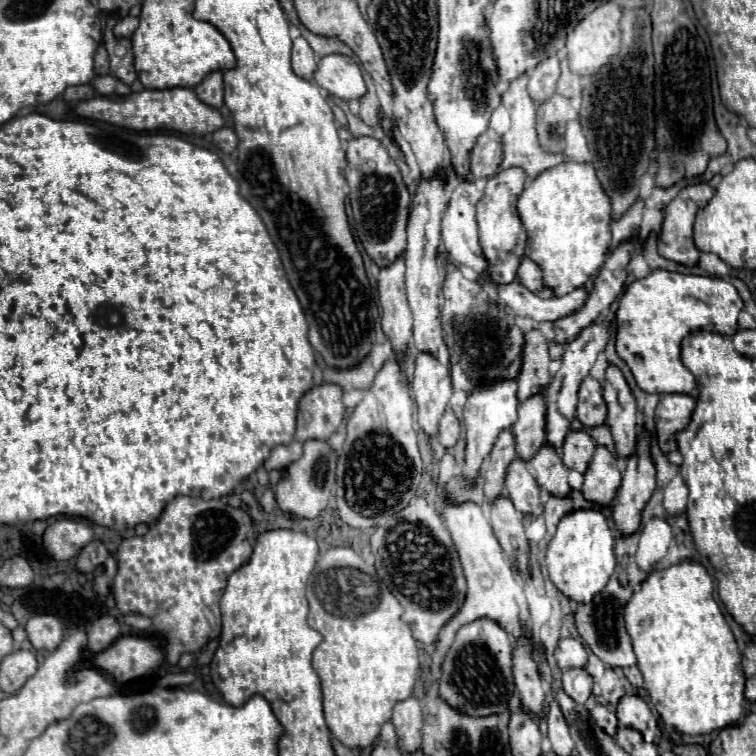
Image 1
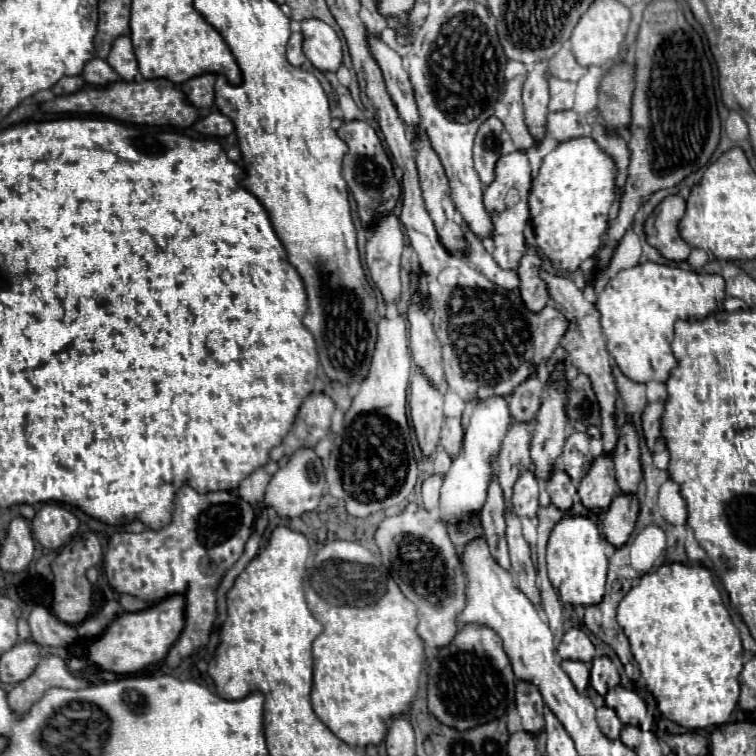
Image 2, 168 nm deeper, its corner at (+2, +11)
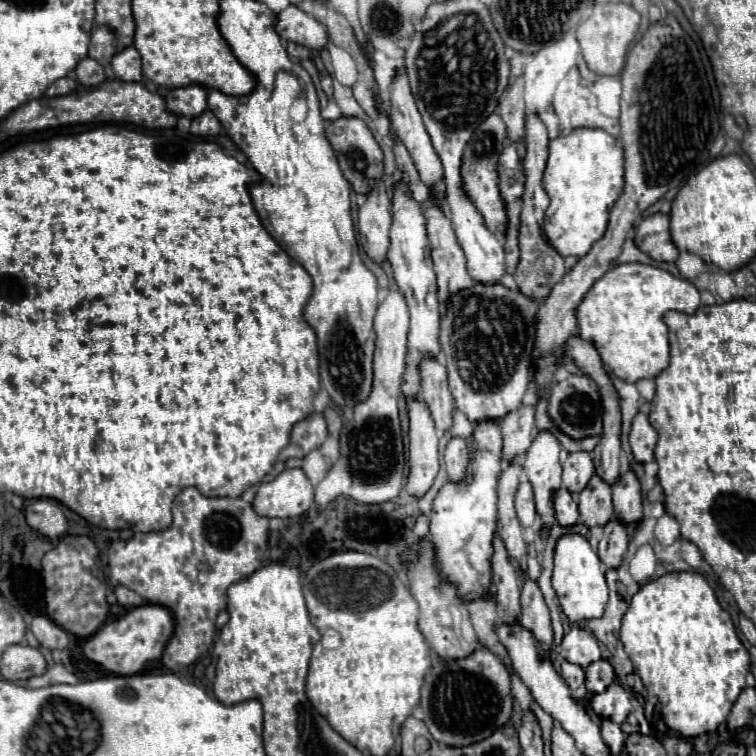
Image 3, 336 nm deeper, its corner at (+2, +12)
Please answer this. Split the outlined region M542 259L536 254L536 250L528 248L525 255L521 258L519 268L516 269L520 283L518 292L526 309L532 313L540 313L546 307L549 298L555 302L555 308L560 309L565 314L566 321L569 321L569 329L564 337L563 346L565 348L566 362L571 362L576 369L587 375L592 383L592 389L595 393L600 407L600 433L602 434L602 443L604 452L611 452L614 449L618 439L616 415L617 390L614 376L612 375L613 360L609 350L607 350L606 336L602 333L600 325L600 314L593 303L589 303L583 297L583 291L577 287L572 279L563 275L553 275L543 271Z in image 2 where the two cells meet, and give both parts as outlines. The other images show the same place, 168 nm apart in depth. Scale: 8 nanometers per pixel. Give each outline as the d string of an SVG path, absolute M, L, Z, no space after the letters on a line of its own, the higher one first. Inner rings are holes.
M528 248L516 269L520 280L518 292L525 308L532 313L540 313L549 301L546 283L539 278L541 266L542 259L536 254L536 250Z
M540 270L539 278L546 283L549 298L555 302L555 308L560 309L565 314L566 321L569 321L569 329L564 337L563 346L565 348L566 362L571 362L576 369L587 375L592 383L600 407L600 433L604 452L611 452L618 439L616 415L617 390L614 376L612 375L613 360L609 350L607 350L606 336L602 333L600 325L600 314L593 303L589 303L583 297L583 291L577 287L572 279L563 275L553 275L547 271Z

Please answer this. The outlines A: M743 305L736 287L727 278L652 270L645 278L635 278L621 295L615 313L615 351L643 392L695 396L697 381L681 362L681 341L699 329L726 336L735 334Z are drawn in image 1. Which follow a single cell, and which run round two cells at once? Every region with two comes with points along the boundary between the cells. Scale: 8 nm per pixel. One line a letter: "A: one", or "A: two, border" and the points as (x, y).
A: one

